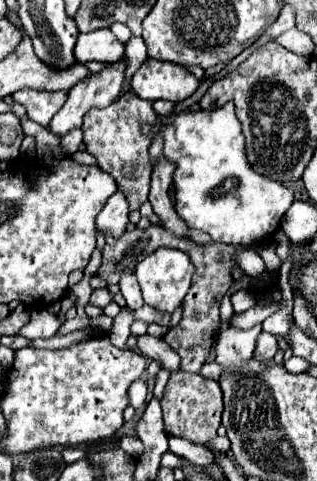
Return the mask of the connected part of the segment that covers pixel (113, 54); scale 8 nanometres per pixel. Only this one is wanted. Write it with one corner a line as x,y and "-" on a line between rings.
98,28
78,36
74,56
78,62
116,62
124,56
124,46
116,40
110,28

